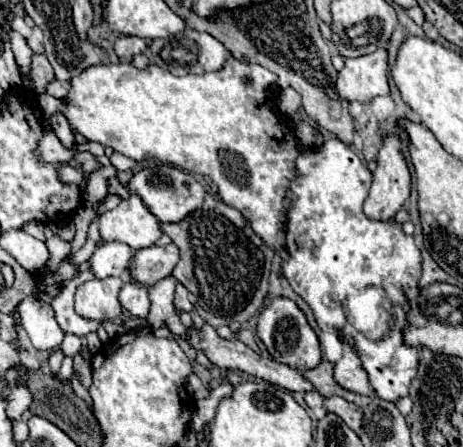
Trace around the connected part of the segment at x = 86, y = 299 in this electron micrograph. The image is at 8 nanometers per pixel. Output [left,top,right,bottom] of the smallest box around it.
[76,279,122,319]

